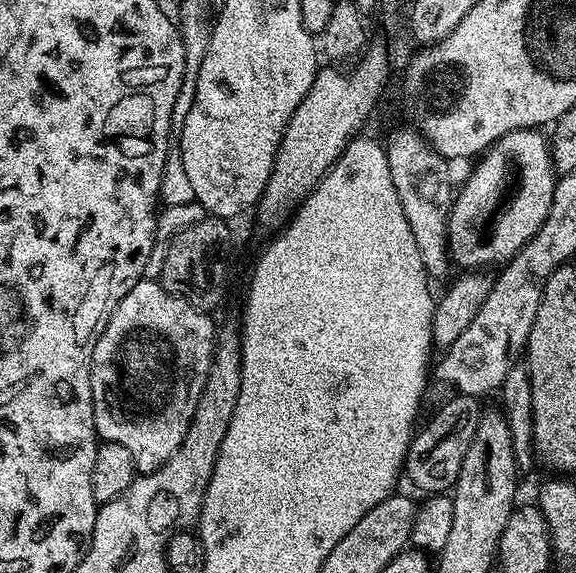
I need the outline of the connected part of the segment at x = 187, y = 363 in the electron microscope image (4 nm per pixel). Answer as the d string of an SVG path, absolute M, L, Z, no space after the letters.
M140 279L120 299L94 346L90 371L90 407L94 410L96 435L101 441L118 442L130 450L137 473L153 472L163 466L182 446L186 430L194 418L194 406L206 386L212 357L216 355L213 317L200 312L190 302L171 296L155 280Z

